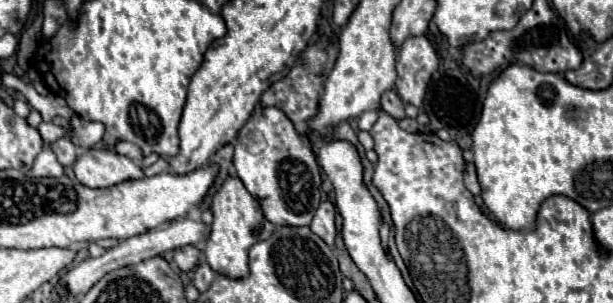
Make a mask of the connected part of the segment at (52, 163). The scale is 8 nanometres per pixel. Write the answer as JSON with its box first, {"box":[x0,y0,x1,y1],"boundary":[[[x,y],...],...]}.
{"box":[31,144,63,178],"boundary":[[[49,144],[43,146],[43,150],[39,152],[39,156],[35,158],[35,164],[31,168],[31,172],[37,176],[37,178],[43,178],[43,176],[63,176],[63,166],[59,164],[55,152],[51,150]]]}

